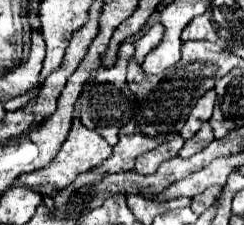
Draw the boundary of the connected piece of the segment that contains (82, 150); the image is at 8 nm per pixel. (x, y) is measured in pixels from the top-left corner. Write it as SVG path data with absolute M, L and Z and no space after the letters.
M76 117L72 121L72 127L70 127L70 133L60 149L60 153L54 157L54 161L48 165L48 167L42 167L42 169L36 169L34 173L26 173L24 177L20 177L20 181L28 187L38 187L40 183L50 183L54 185L56 189L64 189L68 187L76 175L84 173L84 171L90 171L98 165L102 165L104 159L108 159L112 155L112 145L108 141L104 141L104 137L100 133L96 133L94 129L86 129L82 125L82 121Z

